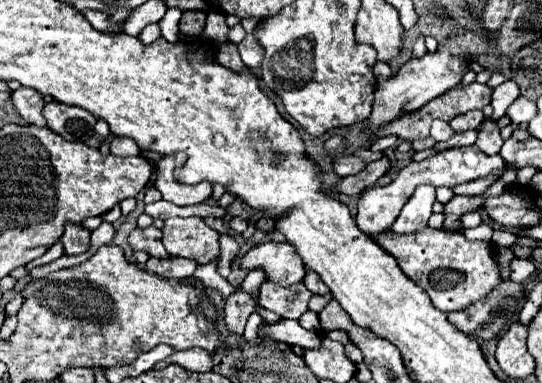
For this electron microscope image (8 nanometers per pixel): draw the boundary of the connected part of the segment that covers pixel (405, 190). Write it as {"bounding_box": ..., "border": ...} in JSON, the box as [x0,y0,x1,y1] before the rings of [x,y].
{"bounding_box":[357,145,503,235],"border":[[[475,145],[471,147],[453,147],[453,149],[445,149],[425,161],[419,161],[419,163],[409,163],[405,169],[399,171],[397,179],[393,179],[389,185],[385,187],[371,187],[371,189],[365,189],[357,201],[357,225],[363,233],[367,235],[377,235],[385,229],[389,229],[393,225],[393,221],[397,219],[399,211],[403,209],[403,205],[407,203],[407,199],[411,197],[411,193],[415,191],[417,185],[421,183],[431,183],[431,185],[445,185],[445,187],[455,187],[455,185],[461,185],[461,183],[467,183],[467,181],[473,181],[473,179],[479,179],[479,177],[485,177],[485,175],[499,175],[503,169],[503,159],[499,155],[485,155],[481,153]]]}

